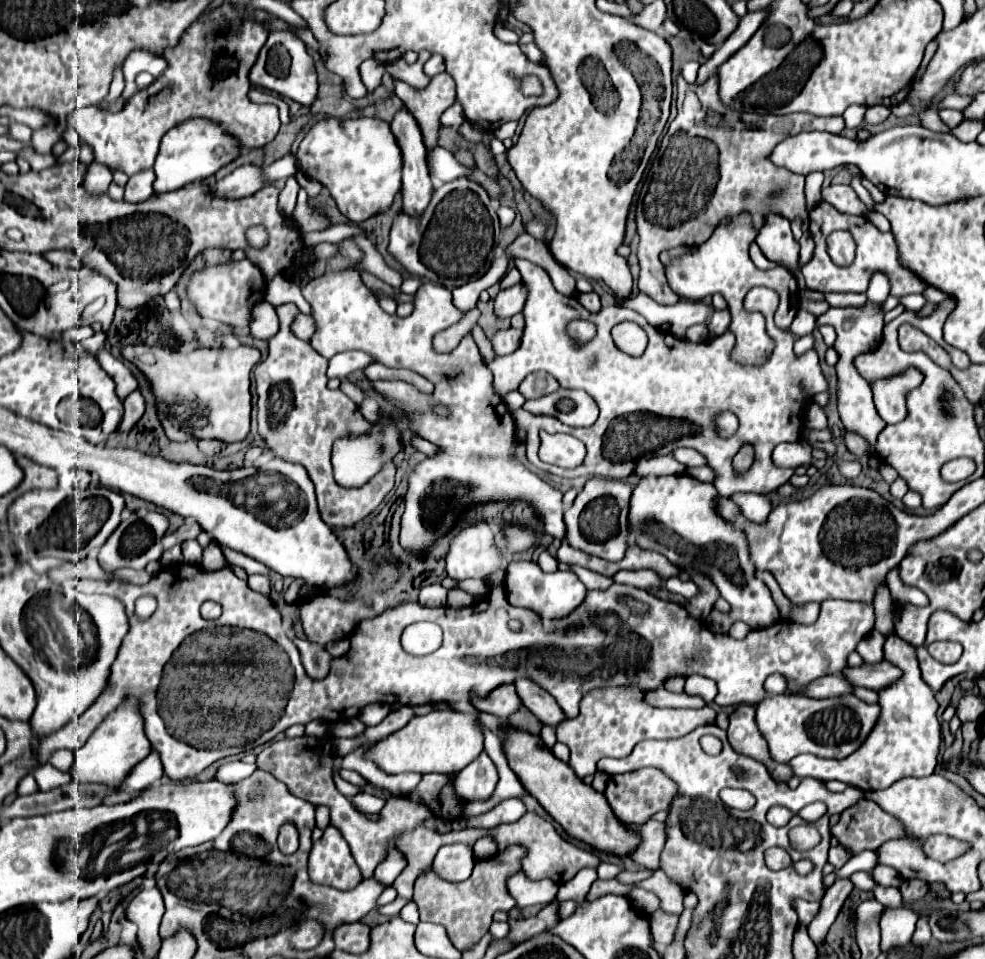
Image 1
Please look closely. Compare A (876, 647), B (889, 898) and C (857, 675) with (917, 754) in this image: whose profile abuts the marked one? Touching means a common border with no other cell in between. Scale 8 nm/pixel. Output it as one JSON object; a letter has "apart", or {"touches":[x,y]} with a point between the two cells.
{"A":{"touches":[882,648]},"B":"apart","C":{"touches":[892,680]}}

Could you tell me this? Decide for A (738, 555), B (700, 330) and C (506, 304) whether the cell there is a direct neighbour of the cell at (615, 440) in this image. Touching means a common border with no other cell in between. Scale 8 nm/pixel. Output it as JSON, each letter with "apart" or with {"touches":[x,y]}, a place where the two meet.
{"A":{"touches":[716,489]},"B":{"touches":[695,341]},"C":{"touches":[527,294]}}

